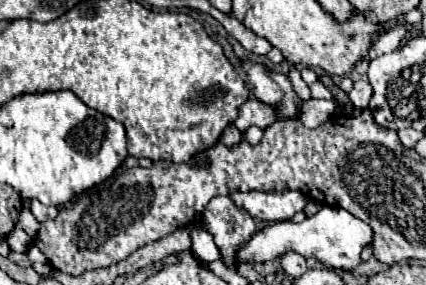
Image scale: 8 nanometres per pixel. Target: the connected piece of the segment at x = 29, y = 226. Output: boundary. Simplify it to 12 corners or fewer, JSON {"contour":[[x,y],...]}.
{"contour":[[28,207],[22,209],[16,223],[30,237],[36,237],[40,223]]}

